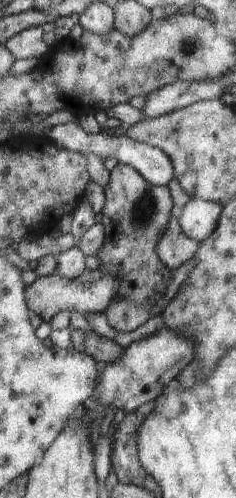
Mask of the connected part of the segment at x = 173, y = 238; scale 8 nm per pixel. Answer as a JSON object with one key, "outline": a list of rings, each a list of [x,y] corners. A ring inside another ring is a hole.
{"outline":[[[174,214],[169,221],[169,227],[165,229],[164,235],[157,245],[157,253],[165,265],[171,270],[176,270],[180,265],[190,261],[200,247],[199,242],[186,237],[180,227],[178,217]]]}

